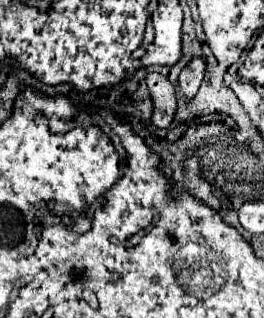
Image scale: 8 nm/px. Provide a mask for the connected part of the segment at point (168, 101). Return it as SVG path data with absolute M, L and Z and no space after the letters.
M147 74L147 86L151 92L151 98L155 102L153 112L153 124L159 128L167 128L175 116L177 100L175 100L175 86L161 74Z

